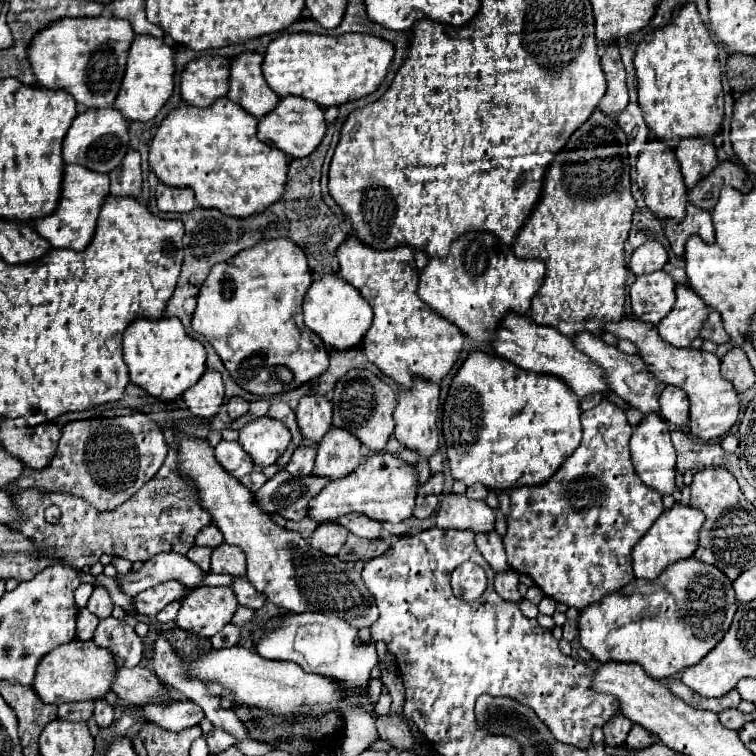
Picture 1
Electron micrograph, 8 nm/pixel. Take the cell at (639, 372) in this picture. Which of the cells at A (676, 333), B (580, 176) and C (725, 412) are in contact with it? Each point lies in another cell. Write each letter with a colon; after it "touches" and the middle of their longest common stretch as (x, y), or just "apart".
A: apart
B: touches (589, 332)
C: touches (650, 370)

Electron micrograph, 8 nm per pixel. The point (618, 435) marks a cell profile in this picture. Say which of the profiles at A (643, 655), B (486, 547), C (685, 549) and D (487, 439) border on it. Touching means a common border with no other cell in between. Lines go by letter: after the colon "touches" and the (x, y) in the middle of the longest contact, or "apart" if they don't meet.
A: touches (608, 594)
B: touches (505, 553)
C: touches (639, 541)
D: touches (562, 464)

